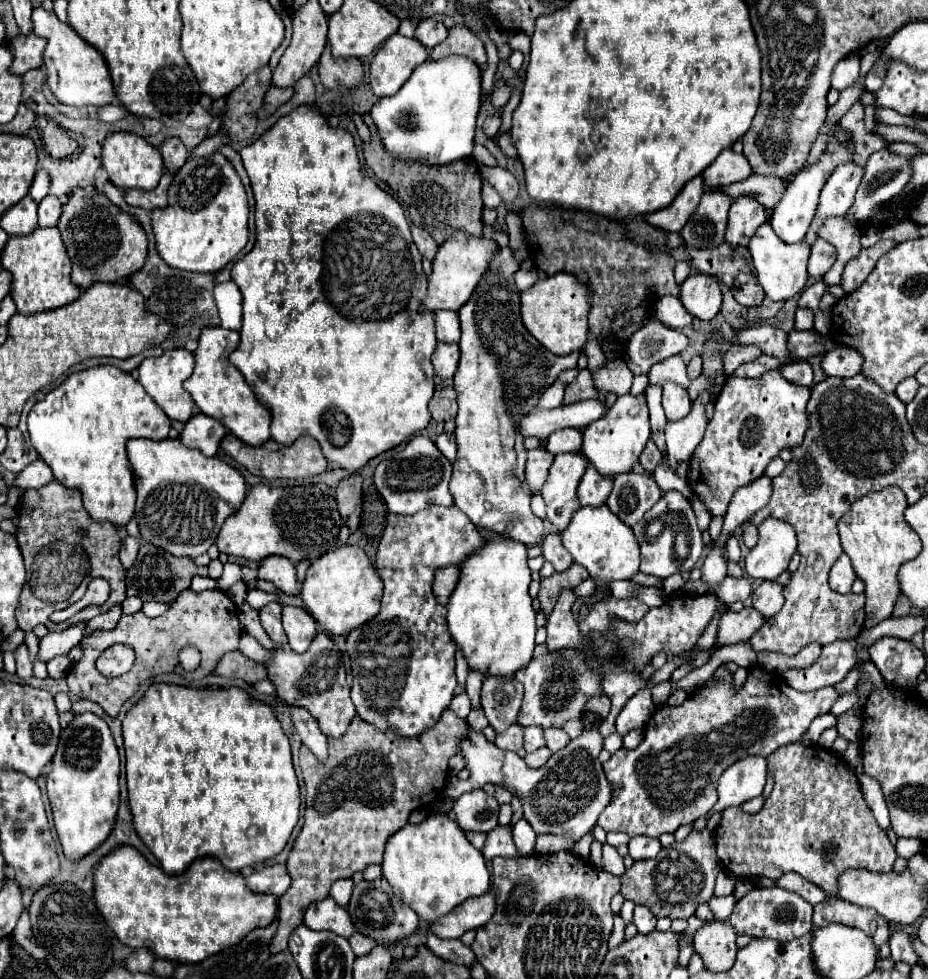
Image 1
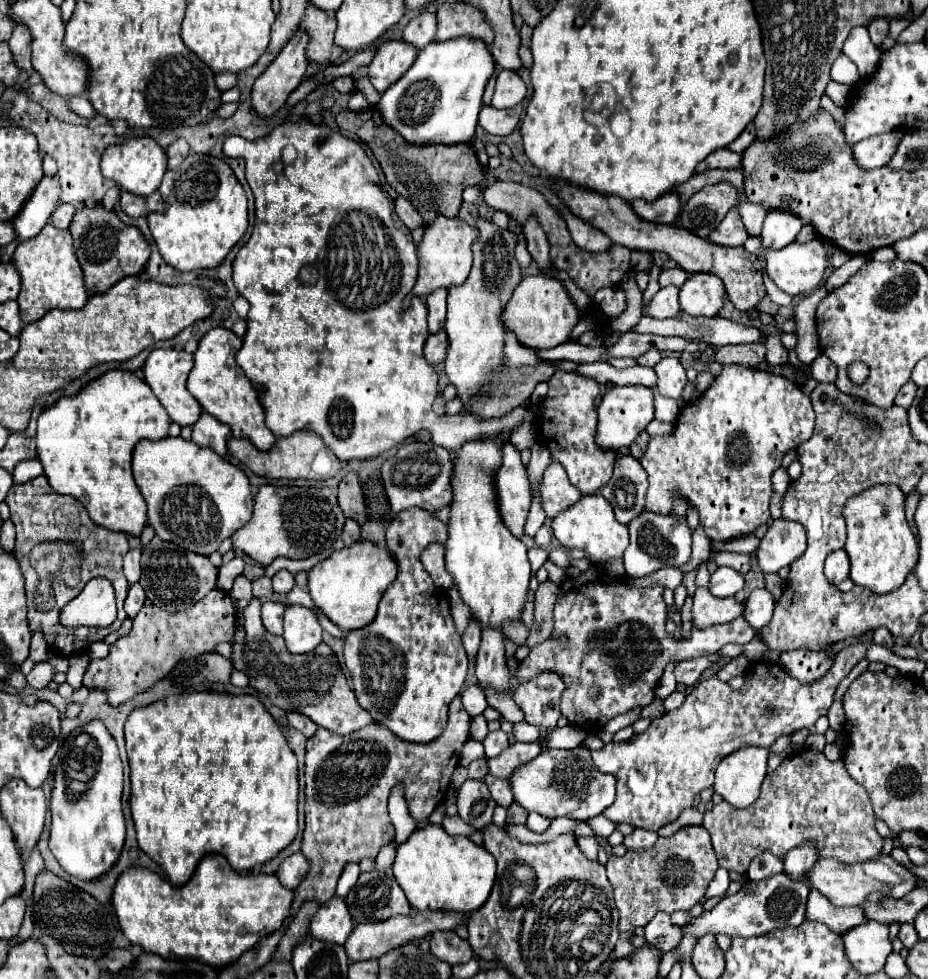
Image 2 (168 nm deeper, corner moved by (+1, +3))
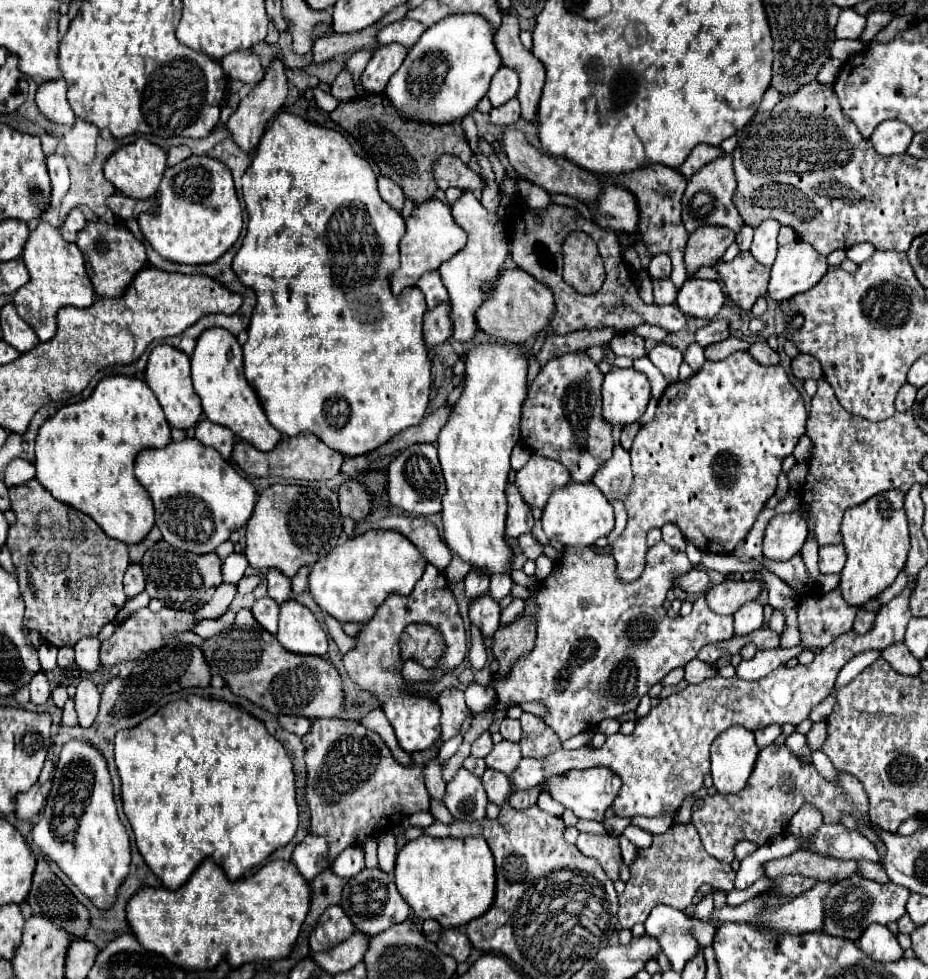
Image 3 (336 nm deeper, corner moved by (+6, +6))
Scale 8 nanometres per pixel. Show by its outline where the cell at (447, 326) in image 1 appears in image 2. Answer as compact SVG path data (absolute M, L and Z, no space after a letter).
M438 288L432 296L426 298L428 306L428 330L434 334L444 326L444 312L446 312L446 290Z

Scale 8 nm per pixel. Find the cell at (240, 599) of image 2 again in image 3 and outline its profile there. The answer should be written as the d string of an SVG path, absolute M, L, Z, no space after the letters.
M243 577L243 579L237 583L237 595L247 595L247 593L251 593L259 583L261 583L261 577Z

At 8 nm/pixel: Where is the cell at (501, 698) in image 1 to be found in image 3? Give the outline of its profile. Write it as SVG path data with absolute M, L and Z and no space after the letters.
M479 597L475 605L469 605L469 619L483 637L493 637L493 633L499 629L499 615L501 607L491 597Z

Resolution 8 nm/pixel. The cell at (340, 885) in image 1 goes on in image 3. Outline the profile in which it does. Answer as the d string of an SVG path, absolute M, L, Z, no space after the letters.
M345 849L337 859L335 859L335 865L331 865L331 871L341 877L341 879L351 879L355 877L361 869L365 867L365 861L363 861L363 849Z

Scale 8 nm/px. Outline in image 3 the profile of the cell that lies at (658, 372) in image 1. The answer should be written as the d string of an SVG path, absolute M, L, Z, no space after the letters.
M619 333L611 339L611 349L615 355L623 355L629 359L641 359L647 357L647 349L645 349L645 341L641 337L635 337L633 333Z

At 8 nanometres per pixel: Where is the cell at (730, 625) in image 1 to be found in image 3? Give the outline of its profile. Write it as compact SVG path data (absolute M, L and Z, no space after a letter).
M659 541L655 547L649 547L645 571L637 581L625 583L615 573L615 561L609 555L599 555L593 547L567 549L567 557L555 563L551 575L541 583L537 593L539 613L537 621L537 639L535 647L523 655L505 675L493 675L493 685L499 699L511 699L515 703L525 701L543 701L549 707L545 723L559 735L561 741L585 731L587 727L597 727L607 717L619 717L623 713L635 711L641 697L659 683L671 669L687 665L697 657L703 645L715 641L727 641L733 631L733 617L719 617L707 609L705 599L701 597L693 607L691 615L671 619L663 609L671 577L675 573L685 575L693 569L685 553L673 551L673 547Z

